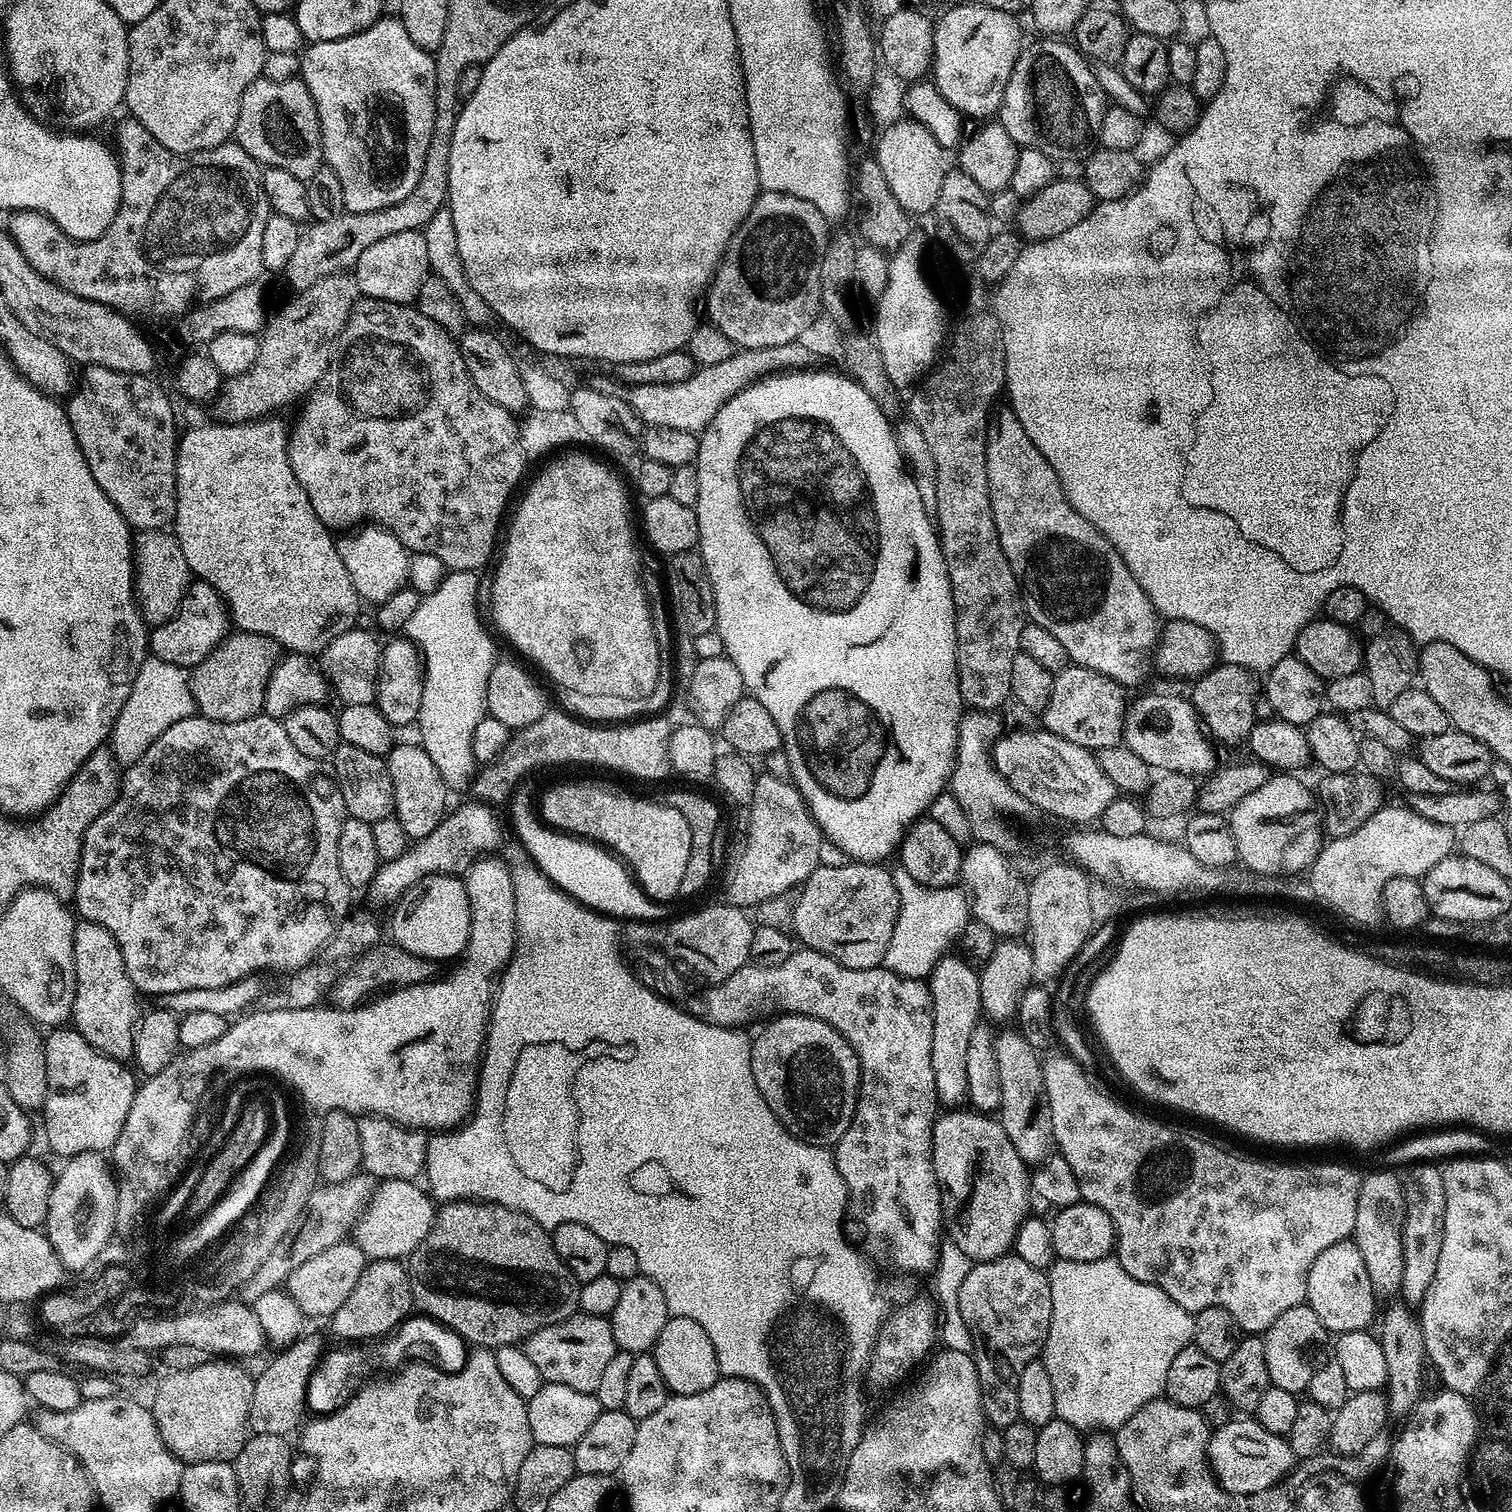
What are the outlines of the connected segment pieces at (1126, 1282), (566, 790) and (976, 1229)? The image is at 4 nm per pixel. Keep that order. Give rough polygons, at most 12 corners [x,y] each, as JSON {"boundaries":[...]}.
{"boundaries":[[[1112,1256],[1047,1269],[1059,1419],[1115,1430],[1193,1313]],[[556,784],[543,823],[615,853],[652,900],[680,896],[690,826],[600,784]],[[999,1119],[932,1127],[942,1220],[973,1262],[1009,1255],[1030,1168]]]}

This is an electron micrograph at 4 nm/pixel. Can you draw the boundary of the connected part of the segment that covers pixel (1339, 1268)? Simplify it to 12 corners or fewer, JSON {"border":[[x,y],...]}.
{"border":[[1358,1246],[1318,1254],[1306,1303],[1329,1333],[1362,1332],[1377,1293]]}

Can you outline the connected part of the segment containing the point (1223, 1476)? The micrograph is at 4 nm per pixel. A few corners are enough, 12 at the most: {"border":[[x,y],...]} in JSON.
{"border":[[1255,1418],[1229,1419],[1209,1441],[1228,1492],[1274,1488],[1293,1471],[1287,1439]]}

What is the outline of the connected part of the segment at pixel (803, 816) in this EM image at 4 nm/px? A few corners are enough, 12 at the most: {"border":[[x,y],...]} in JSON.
{"border":[[757,775],[727,899],[755,906],[822,864],[791,779]]}

